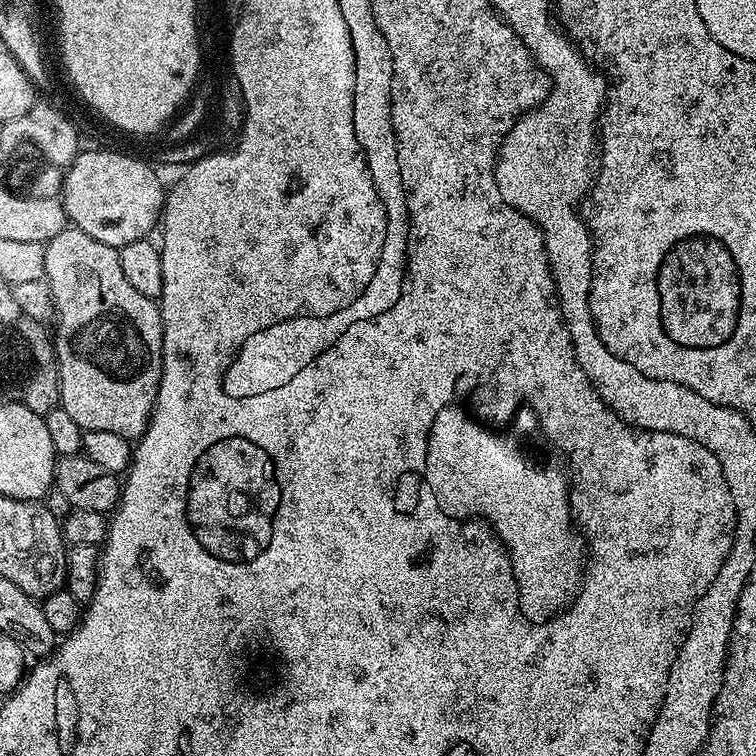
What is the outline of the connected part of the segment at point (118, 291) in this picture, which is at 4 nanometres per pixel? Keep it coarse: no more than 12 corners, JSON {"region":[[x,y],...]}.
{"region":[[44,245],[59,407],[84,432],[148,429],[162,318],[119,251]]}

